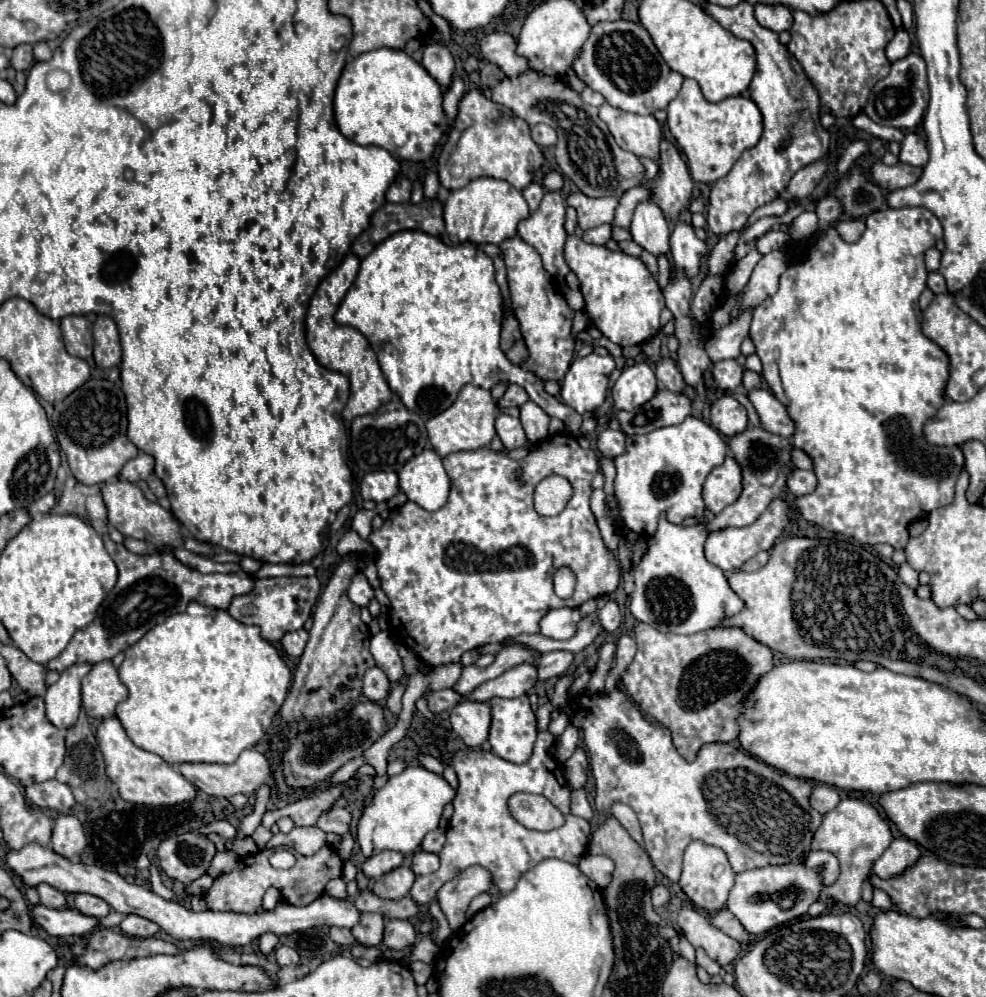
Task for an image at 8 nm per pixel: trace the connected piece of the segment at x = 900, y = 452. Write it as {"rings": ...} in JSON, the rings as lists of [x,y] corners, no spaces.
{"rings":[[[906,207],[906,209],[880,209],[872,213],[866,219],[866,231],[856,243],[846,243],[834,227],[828,227],[820,233],[806,249],[800,249],[794,257],[794,261],[788,265],[788,269],[780,277],[778,293],[762,301],[754,313],[752,313],[752,325],[750,325],[750,337],[756,345],[756,355],[762,361],[762,375],[769,388],[786,407],[792,419],[796,419],[796,435],[792,437],[794,445],[802,451],[806,451],[814,459],[814,473],[818,477],[818,487],[814,493],[798,497],[794,501],[794,507],[802,513],[802,517],[810,523],[816,523],[828,531],[842,533],[846,537],[852,537],[860,543],[876,545],[876,543],[888,543],[894,549],[904,549],[904,543],[908,543],[910,533],[908,527],[916,519],[926,519],[930,511],[938,507],[946,507],[954,501],[954,485],[956,479],[964,467],[964,455],[960,447],[928,447],[924,439],[920,439],[920,427],[924,425],[924,419],[940,407],[940,403],[946,401],[944,387],[948,381],[948,355],[932,343],[928,337],[922,335],[920,321],[922,311],[918,307],[918,297],[926,289],[926,265],[924,265],[924,253],[936,245],[936,241],[942,239],[942,227],[940,221],[924,207]]]}

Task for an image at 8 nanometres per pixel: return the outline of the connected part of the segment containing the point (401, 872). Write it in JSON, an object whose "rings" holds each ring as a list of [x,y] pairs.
{"rings":[[[396,867],[374,881],[372,891],[382,899],[402,899],[408,895],[416,875],[410,867]]]}

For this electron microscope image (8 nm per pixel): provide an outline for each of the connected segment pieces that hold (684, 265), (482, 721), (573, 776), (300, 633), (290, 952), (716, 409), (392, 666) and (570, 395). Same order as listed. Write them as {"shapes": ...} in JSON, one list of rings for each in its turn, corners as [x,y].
{"shapes":[[[[678,223],[672,231],[670,237],[670,247],[672,247],[672,259],[674,265],[682,271],[686,271],[686,277],[692,279],[698,275],[700,269],[700,259],[706,255],[708,247],[702,239],[694,235],[692,225],[688,223]]],[[[460,701],[450,709],[450,725],[466,745],[478,747],[488,739],[492,721],[490,705],[482,701]]],[[[576,747],[574,755],[564,763],[564,773],[566,773],[566,781],[572,789],[584,787],[586,775],[588,775],[588,757],[582,747]]],[[[298,629],[298,631],[292,631],[292,633],[282,637],[282,647],[292,657],[300,657],[306,643],[308,643],[308,631],[306,629]]],[[[280,945],[280,947],[276,947],[276,961],[278,961],[278,965],[280,967],[286,967],[286,965],[292,965],[292,967],[296,967],[298,963],[300,963],[300,959],[298,959],[298,953],[294,951],[294,949],[290,949],[290,947],[286,947],[286,945]]],[[[728,395],[712,403],[710,421],[712,421],[712,427],[726,437],[738,435],[748,425],[746,409],[734,397],[728,397]]],[[[380,631],[372,635],[370,653],[374,657],[376,667],[380,667],[386,673],[390,683],[398,683],[404,677],[402,659],[398,655],[398,643],[390,637],[388,631]]],[[[590,353],[588,357],[582,359],[574,359],[564,381],[562,381],[562,401],[572,407],[576,413],[586,413],[586,411],[594,411],[604,403],[606,397],[606,389],[608,389],[608,379],[610,373],[616,369],[614,359],[610,355],[598,355],[598,353]]]]}

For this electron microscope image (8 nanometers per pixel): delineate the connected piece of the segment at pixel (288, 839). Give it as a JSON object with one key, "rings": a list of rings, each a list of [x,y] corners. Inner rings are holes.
{"rings":[[[294,827],[290,833],[276,833],[266,843],[266,849],[288,847],[302,855],[314,855],[326,845],[326,833],[318,827]]]}

